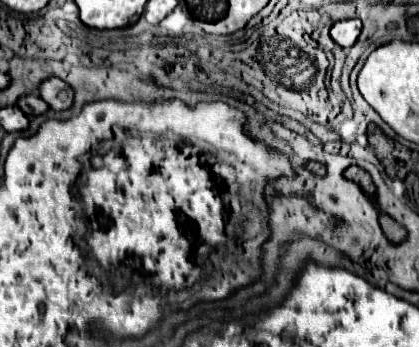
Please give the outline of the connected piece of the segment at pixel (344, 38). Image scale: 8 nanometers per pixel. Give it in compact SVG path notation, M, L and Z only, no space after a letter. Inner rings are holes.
M351 18L351 20L341 20L335 22L331 28L331 38L341 46L341 48L349 48L357 42L361 32L361 20L359 18Z

